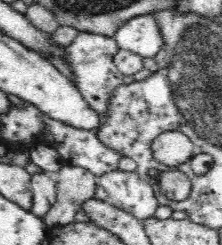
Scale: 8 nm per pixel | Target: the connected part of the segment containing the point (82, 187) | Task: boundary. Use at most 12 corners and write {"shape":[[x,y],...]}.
{"shape":[[65,164],[52,175],[56,202],[49,228],[72,223],[78,205],[94,197],[97,176]]}

